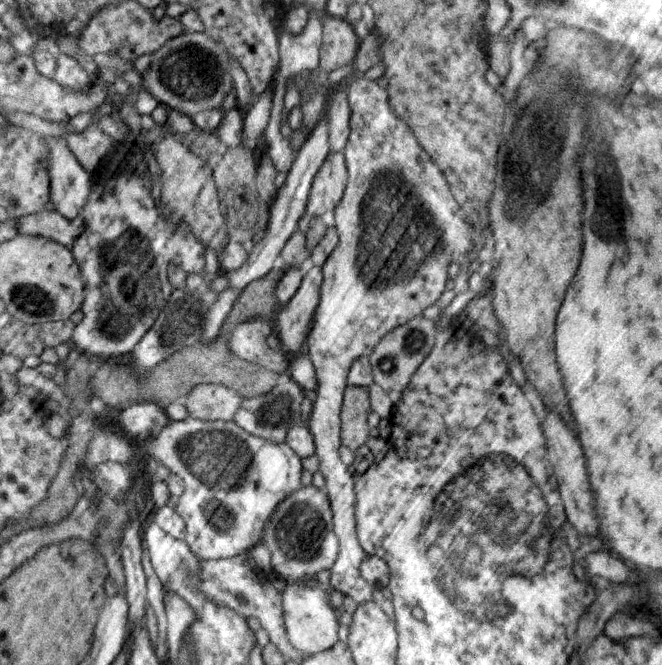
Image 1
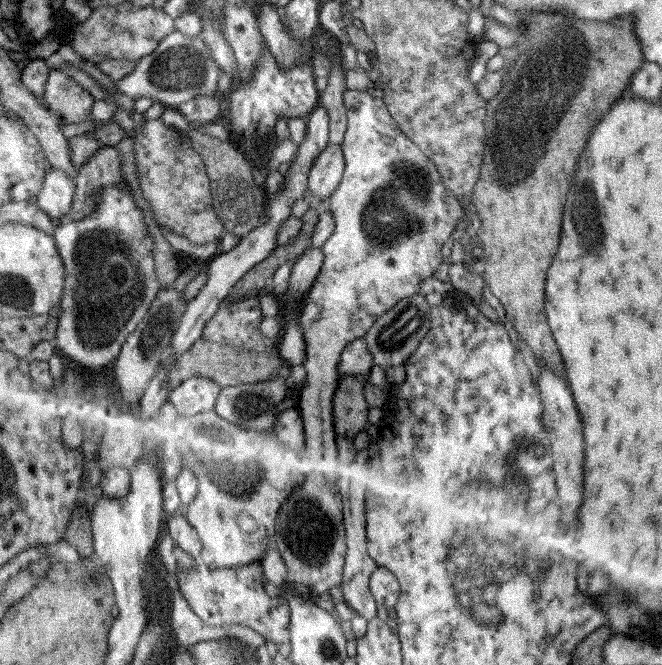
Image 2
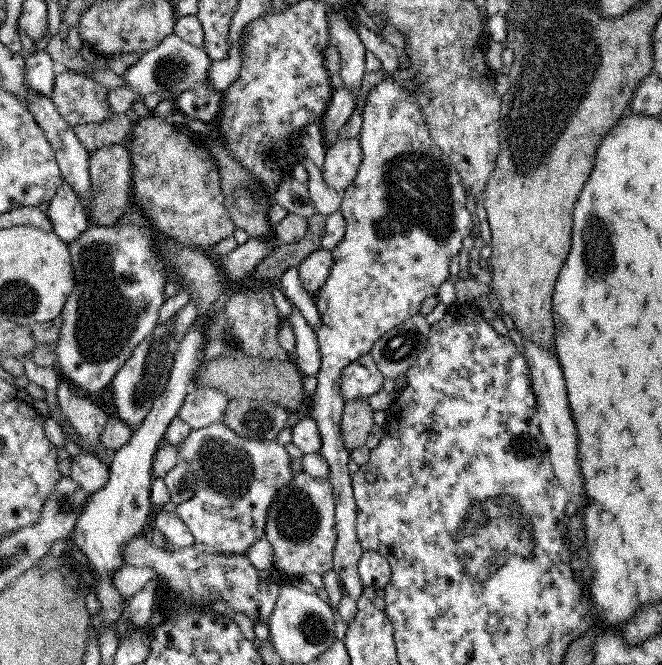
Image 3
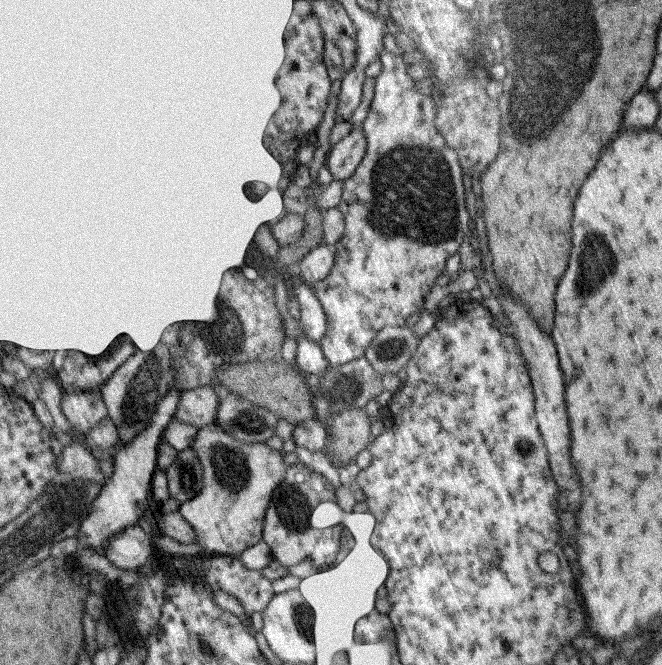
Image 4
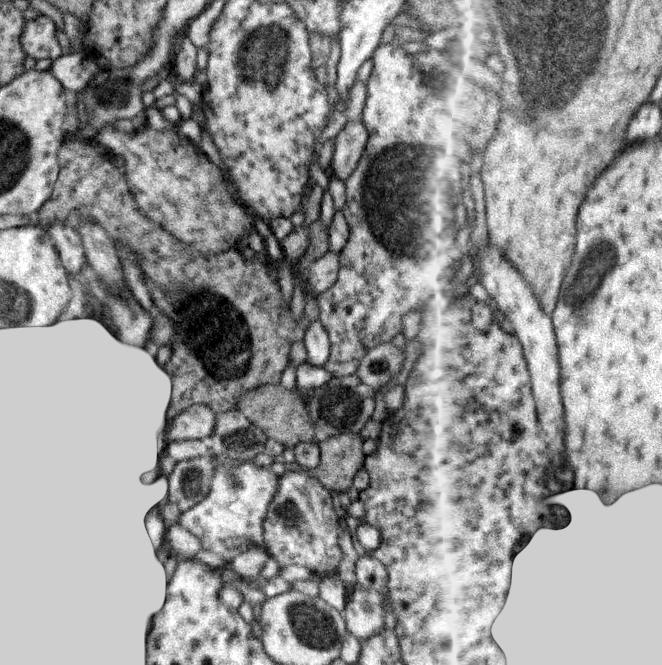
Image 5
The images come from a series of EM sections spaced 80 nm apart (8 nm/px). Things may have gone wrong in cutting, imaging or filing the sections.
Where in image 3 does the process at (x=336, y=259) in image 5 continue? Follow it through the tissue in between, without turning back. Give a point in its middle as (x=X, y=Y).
(x=315, y=271)

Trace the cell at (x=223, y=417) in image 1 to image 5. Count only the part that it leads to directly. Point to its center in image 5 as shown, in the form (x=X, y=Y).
(x=199, y=422)

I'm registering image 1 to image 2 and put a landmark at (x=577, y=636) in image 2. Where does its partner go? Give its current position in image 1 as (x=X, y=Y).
(x=571, y=613)

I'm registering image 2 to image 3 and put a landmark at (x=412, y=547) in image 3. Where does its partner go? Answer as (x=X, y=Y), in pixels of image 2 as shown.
(x=420, y=560)

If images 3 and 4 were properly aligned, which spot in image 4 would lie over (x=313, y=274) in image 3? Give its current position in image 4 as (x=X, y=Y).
(x=313, y=274)

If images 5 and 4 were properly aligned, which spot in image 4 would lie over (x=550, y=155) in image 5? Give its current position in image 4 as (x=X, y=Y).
(x=544, y=161)

